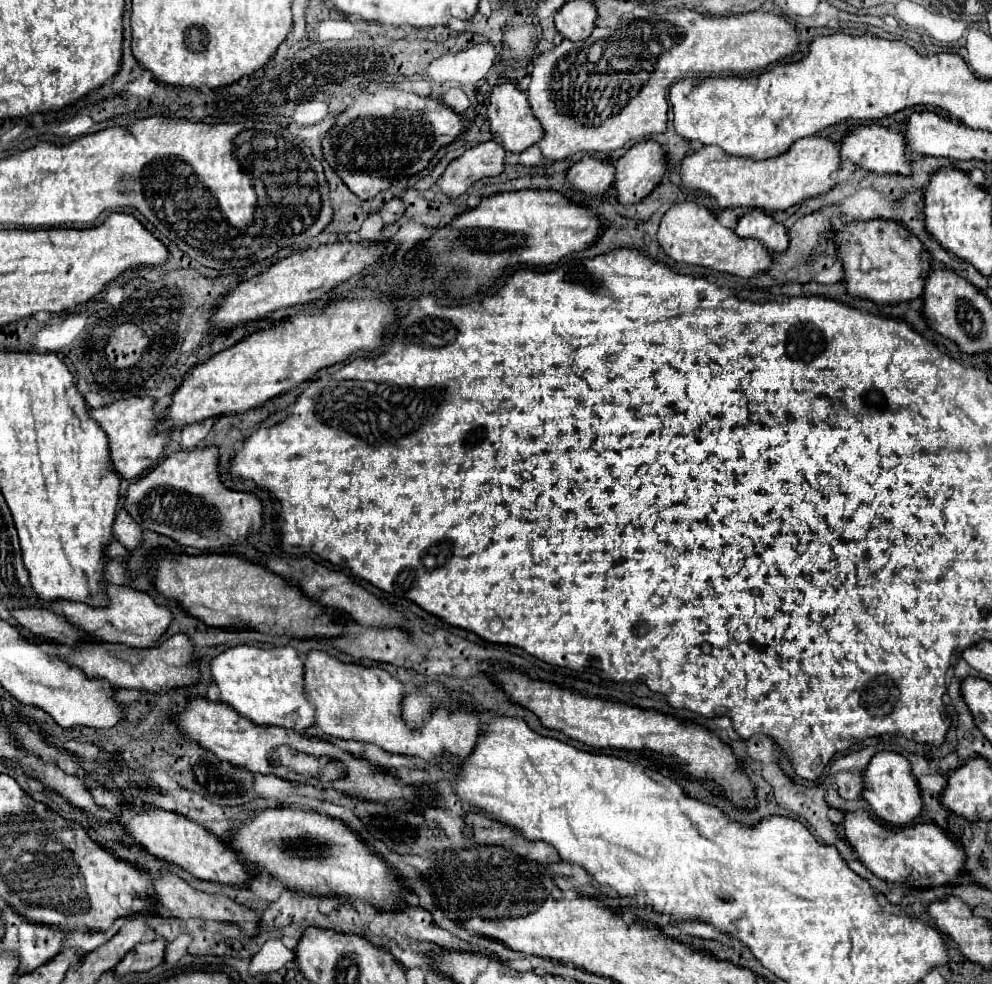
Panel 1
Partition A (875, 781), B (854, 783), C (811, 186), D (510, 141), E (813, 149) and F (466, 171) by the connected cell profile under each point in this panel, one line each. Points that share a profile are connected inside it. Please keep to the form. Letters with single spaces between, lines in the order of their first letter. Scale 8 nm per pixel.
A
B
C E
D
F

